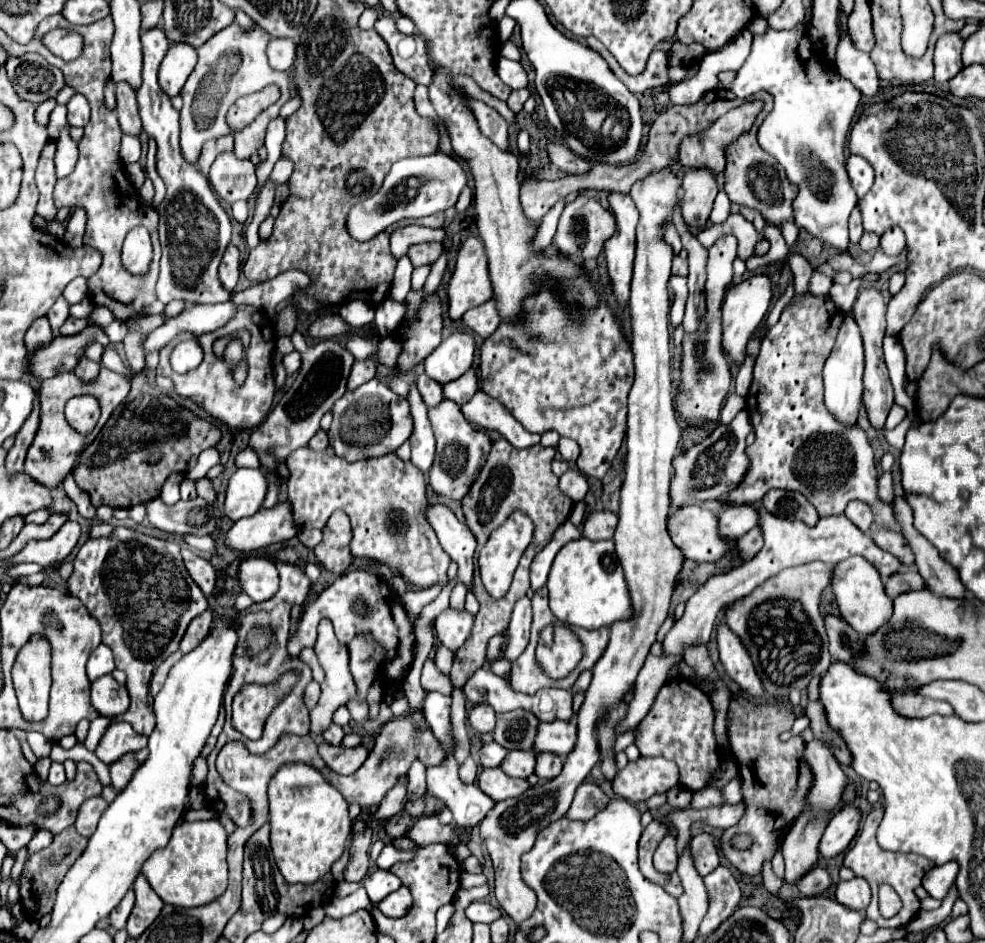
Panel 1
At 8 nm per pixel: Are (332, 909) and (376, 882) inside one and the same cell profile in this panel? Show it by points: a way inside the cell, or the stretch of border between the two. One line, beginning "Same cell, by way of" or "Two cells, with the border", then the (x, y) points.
Two cells, with the border (362, 886), (367, 890), (367, 895), (369, 896), (369, 899), (375, 905)

